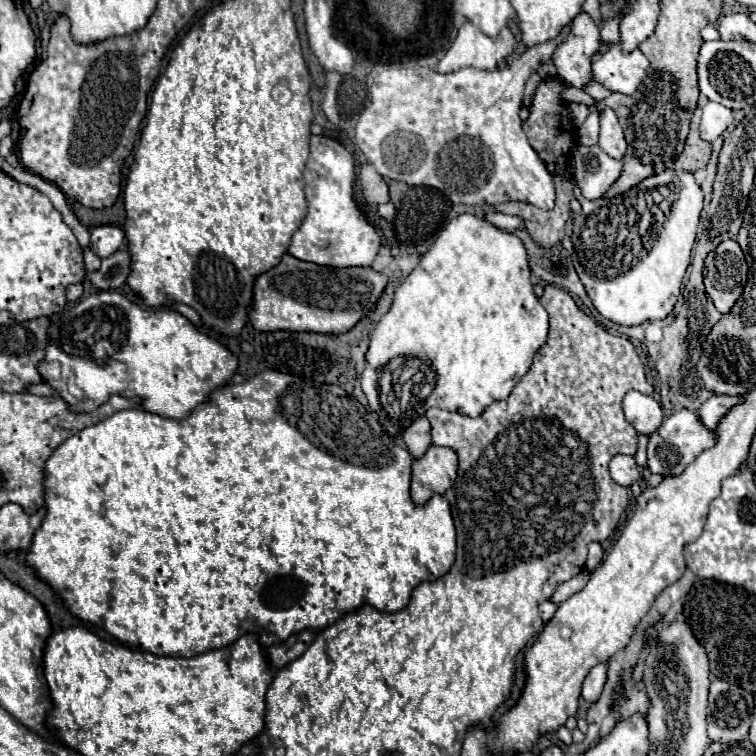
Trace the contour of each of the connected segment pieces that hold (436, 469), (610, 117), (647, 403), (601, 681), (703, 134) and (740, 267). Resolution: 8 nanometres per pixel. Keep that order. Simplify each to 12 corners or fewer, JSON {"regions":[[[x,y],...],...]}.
{"regions":[[[430,446],[412,462],[412,500],[424,504],[456,480],[458,454]],[[612,108],[600,112],[598,146],[614,160],[626,154],[624,132]],[[628,392],[624,416],[648,436],[662,424],[654,396]],[[608,662],[596,664],[582,686],[582,698],[596,702],[608,676]],[[718,102],[702,108],[700,138],[714,142],[730,124],[732,110]],[[724,240],[706,256],[704,286],[718,312],[746,286],[740,246]]]}

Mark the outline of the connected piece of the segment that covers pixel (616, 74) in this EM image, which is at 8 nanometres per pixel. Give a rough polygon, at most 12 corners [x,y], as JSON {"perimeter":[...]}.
{"perimeter":[[614,44],[592,64],[610,92],[634,94],[648,66],[638,48]]}

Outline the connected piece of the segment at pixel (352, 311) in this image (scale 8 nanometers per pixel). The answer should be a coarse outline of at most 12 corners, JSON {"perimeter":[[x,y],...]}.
{"perimeter":[[284,254],[256,276],[262,332],[348,332],[388,278]]}

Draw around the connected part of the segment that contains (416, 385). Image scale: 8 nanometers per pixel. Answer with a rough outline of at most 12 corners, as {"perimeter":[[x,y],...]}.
{"perimeter":[[470,212],[372,332],[372,410],[476,418],[548,336],[524,242]]}

